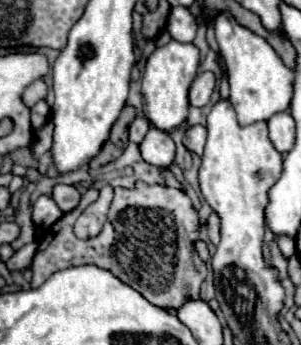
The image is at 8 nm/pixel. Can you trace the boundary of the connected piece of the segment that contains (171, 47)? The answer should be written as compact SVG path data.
M171 41L165 47L155 49L145 65L145 73L141 79L141 93L143 93L143 111L145 117L157 127L157 129L175 129L179 127L189 109L189 85L197 75L199 67L199 49L193 43L179 43Z

